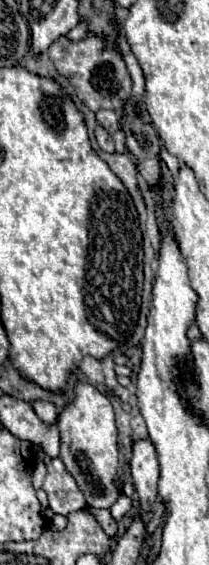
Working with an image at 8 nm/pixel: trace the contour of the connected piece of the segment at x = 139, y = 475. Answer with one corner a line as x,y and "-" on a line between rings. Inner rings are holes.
137,440
133,444
131,458
131,476
135,490
139,494
139,504
143,512
151,512
151,504
157,500
157,482
159,482
159,462
155,446
149,440

